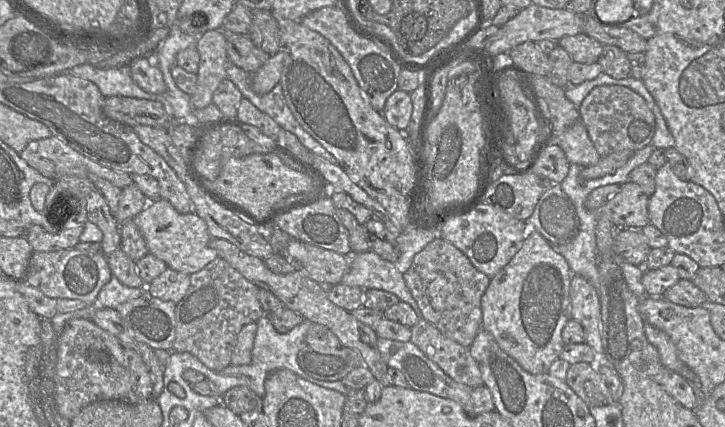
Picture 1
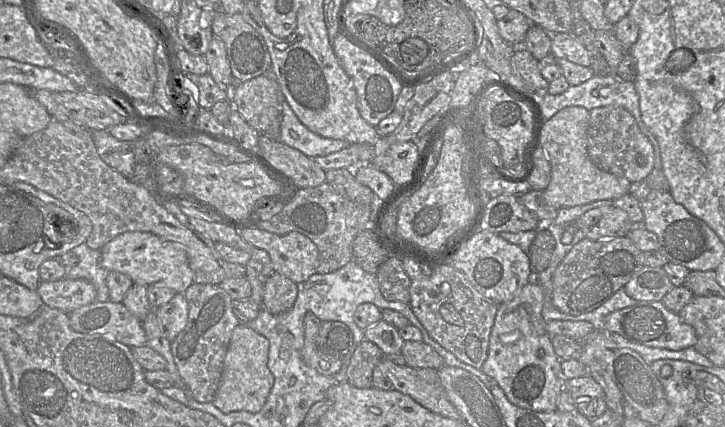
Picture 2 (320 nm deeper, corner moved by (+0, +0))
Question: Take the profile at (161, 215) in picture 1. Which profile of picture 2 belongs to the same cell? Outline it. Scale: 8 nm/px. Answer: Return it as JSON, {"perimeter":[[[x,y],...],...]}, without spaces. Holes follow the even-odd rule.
{"perimeter":[[[149,232],[121,233],[105,244],[100,249],[100,253],[100,264],[104,269],[123,273],[134,283],[145,286],[161,283],[174,290],[175,293],[184,293],[194,283],[194,274],[189,266],[185,248],[179,243]]]}

